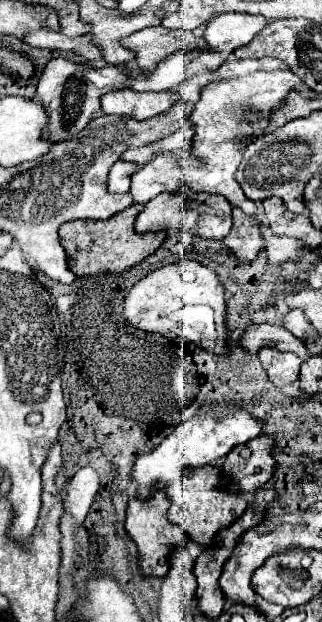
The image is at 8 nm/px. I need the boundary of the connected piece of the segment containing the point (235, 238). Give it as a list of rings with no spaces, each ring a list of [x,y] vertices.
[[[232,210],[232,228],[230,234],[222,240],[222,244],[228,248],[228,254],[232,254],[240,262],[252,262],[260,250],[264,248],[266,240],[258,236],[256,222],[252,218],[246,218],[240,210]]]

